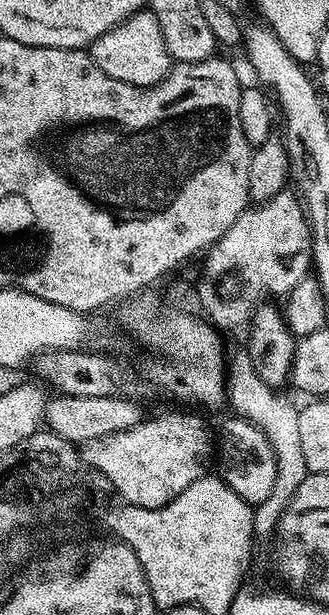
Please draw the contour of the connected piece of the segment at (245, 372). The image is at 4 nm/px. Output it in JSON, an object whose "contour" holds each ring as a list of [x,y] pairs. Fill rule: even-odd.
{"contour":[[[245,350],[235,353],[234,356],[232,353],[231,359],[228,361],[225,395],[228,407],[233,407],[232,411],[238,417],[257,426],[267,436],[267,440],[274,450],[275,484],[271,489],[271,494],[268,494],[267,498],[264,498],[263,502],[253,509],[254,537],[272,537],[277,531],[277,523],[283,510],[287,510],[291,498],[295,498],[295,490],[299,490],[303,478],[309,475],[298,433],[299,408],[298,405],[293,405],[287,397],[281,396],[285,394],[276,388],[267,386],[267,382],[263,382],[263,378],[259,378],[259,374],[255,374],[255,366],[251,362],[248,351]]]}

